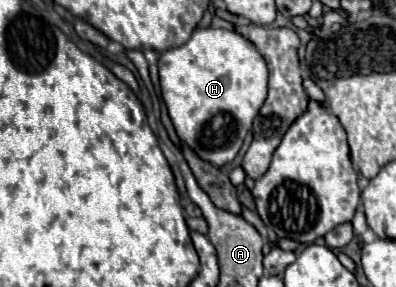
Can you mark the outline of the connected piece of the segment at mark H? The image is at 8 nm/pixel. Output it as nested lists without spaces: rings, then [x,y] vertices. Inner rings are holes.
[[[196,29],[190,41],[160,55],[158,69],[162,99],[180,141],[216,167],[232,163],[268,91],[268,69],[258,49],[228,29]]]

